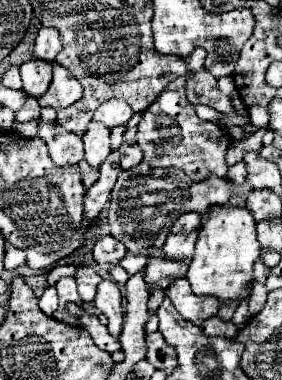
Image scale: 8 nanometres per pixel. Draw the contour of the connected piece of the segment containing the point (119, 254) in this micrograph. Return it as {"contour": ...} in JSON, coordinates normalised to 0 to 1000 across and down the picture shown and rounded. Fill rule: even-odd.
{"contour":[[[362,618],[333,629],[326,671],[348,697],[397,697],[397,692],[418,692],[447,671],[447,650],[397,618]]]}

